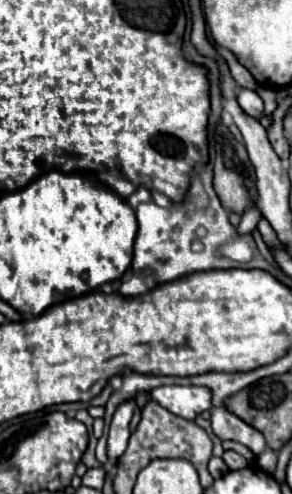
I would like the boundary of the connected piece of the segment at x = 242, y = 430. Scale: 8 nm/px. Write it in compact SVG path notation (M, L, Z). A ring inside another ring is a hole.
M217 407L213 409L213 415L211 415L211 427L213 427L213 433L225 441L225 439L233 439L233 441L239 441L243 445L247 445L255 455L259 455L263 449L265 449L265 437L249 427L243 419L239 419L237 415L233 415L229 409L225 407Z

